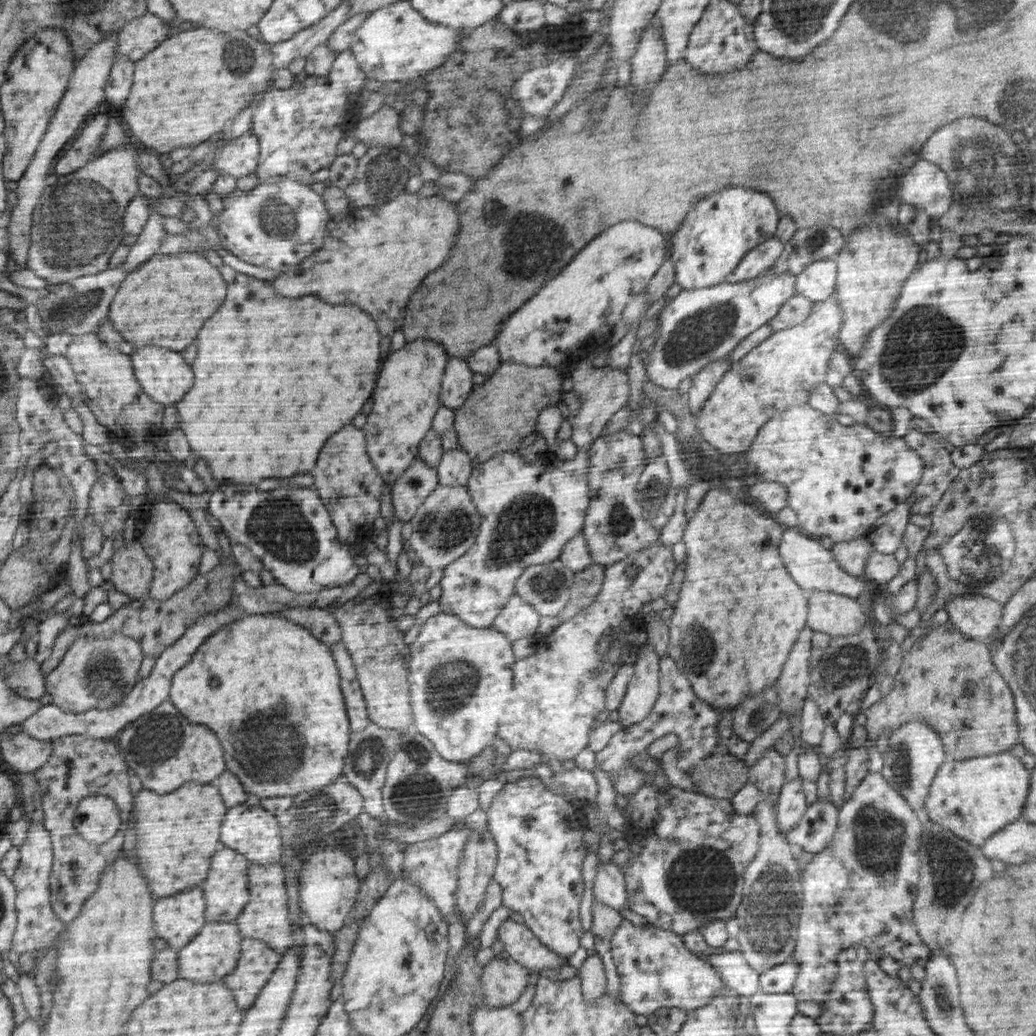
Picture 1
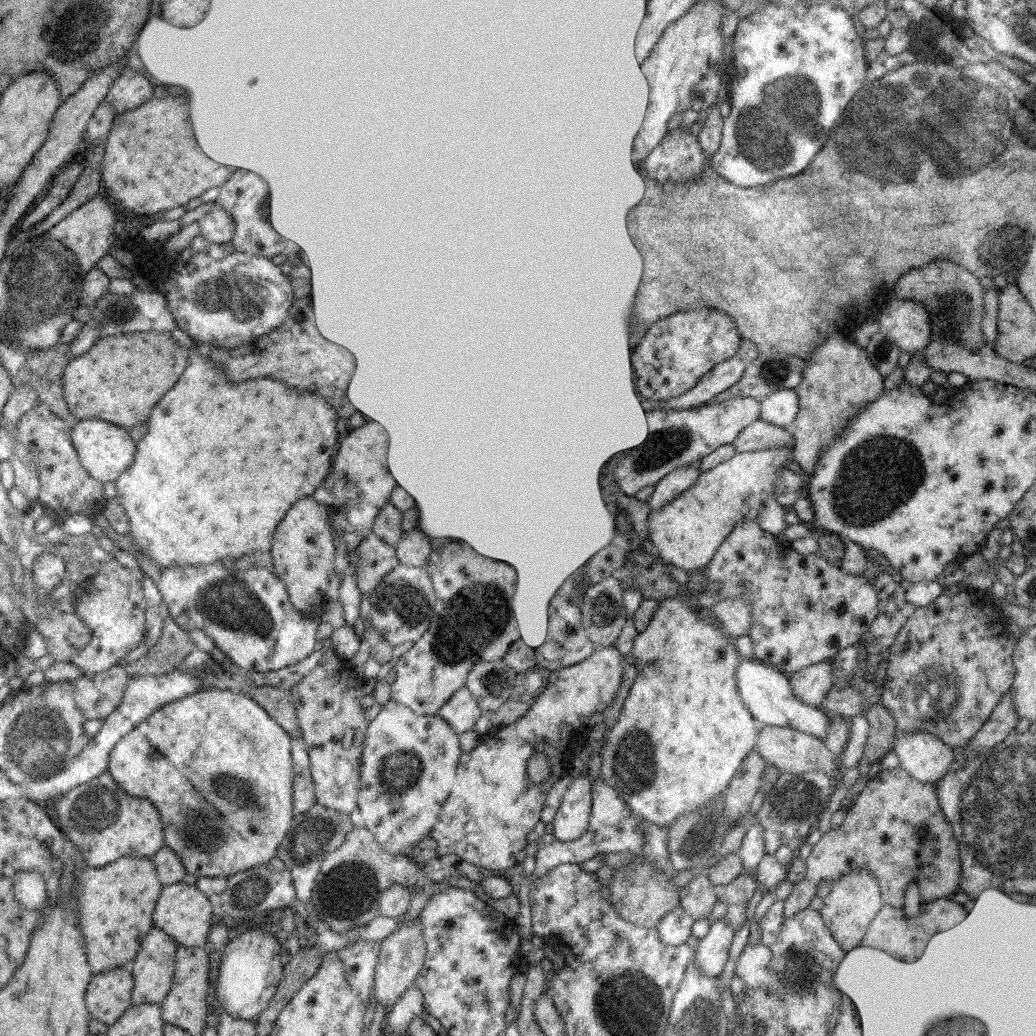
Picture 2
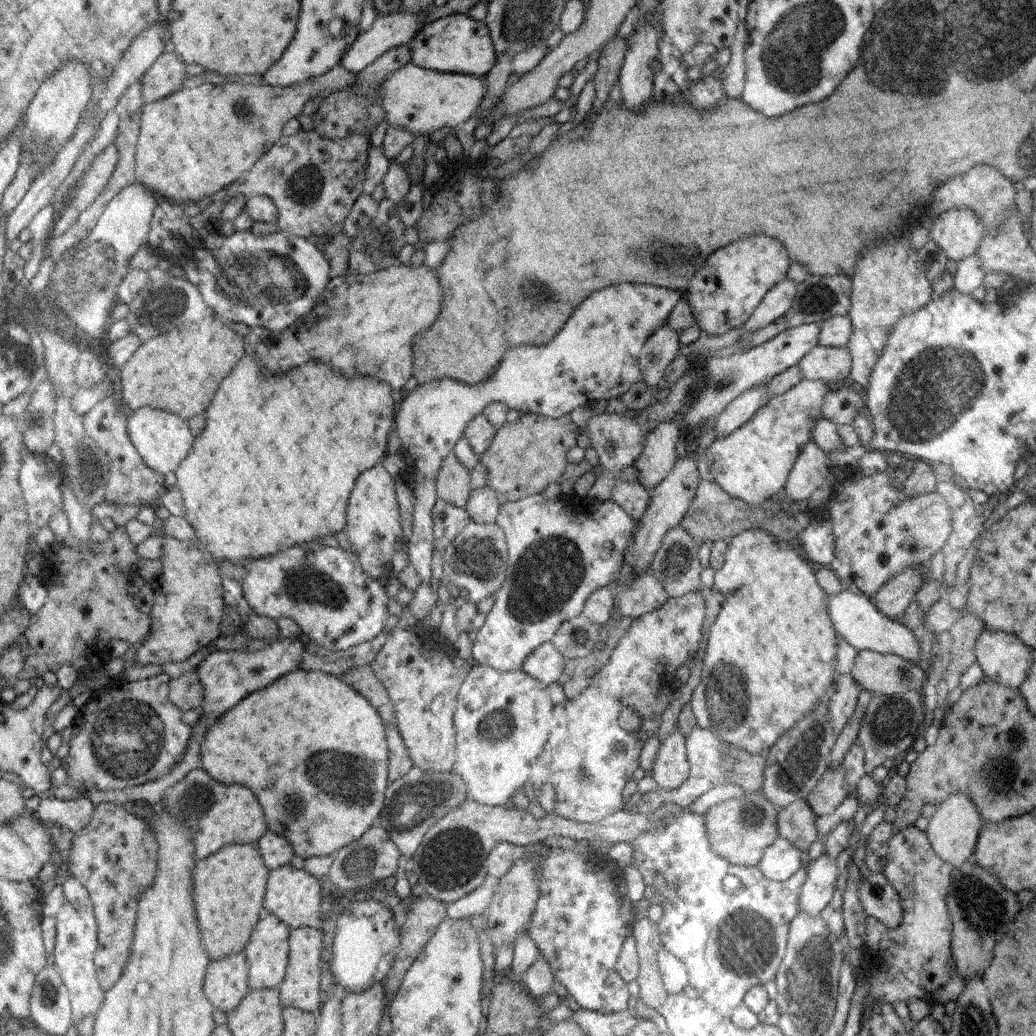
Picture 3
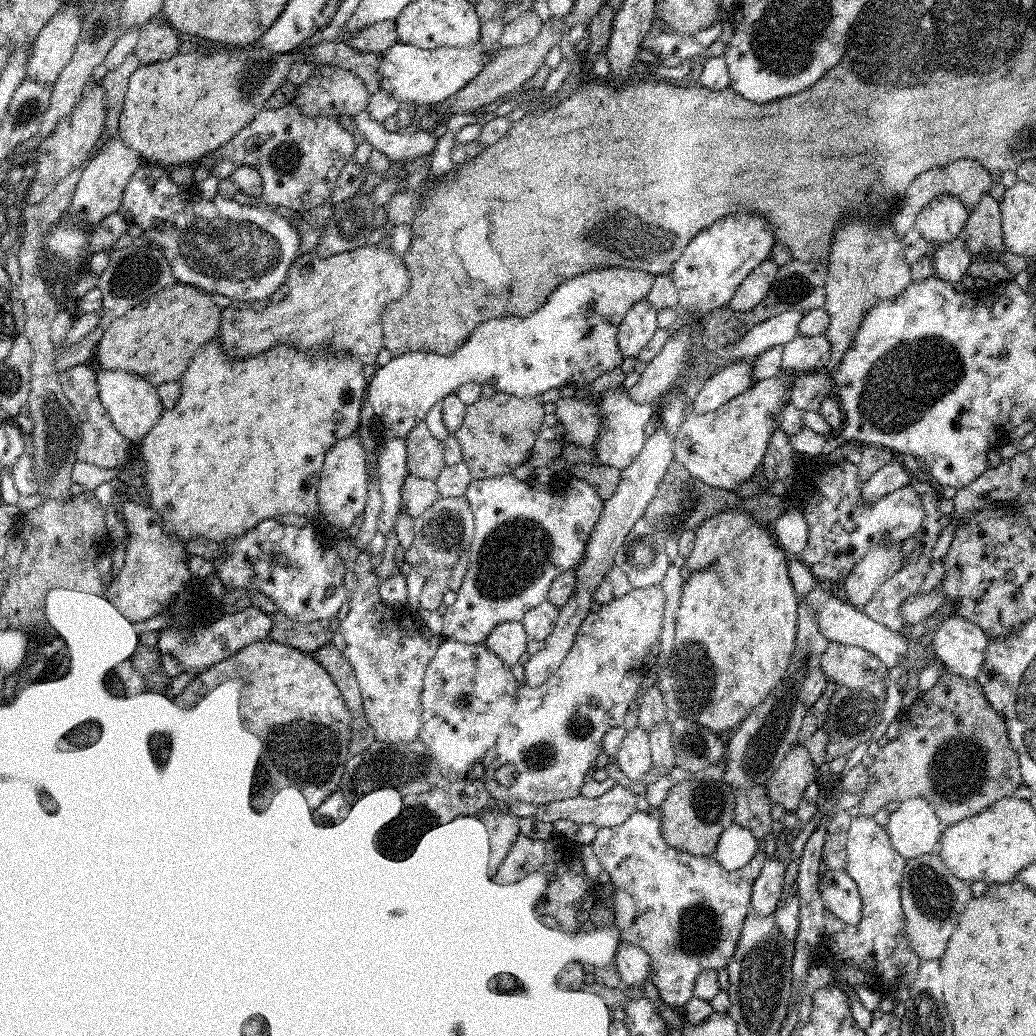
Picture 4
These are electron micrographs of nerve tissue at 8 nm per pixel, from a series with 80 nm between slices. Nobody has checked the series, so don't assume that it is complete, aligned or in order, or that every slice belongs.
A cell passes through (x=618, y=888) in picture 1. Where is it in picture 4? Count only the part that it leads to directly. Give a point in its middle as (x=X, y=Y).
(x=633, y=963)

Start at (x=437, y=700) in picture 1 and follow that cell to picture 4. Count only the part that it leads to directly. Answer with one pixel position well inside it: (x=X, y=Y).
(x=469, y=694)

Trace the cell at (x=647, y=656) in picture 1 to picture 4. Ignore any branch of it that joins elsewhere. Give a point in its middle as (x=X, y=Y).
(x=635, y=759)

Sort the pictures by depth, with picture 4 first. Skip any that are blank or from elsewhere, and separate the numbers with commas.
4, 3, 2, 1

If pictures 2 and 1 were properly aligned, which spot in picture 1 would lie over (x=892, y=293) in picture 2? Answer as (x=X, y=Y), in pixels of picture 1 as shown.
(x=918, y=153)

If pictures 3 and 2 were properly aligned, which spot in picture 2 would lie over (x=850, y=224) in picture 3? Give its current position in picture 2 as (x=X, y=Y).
(x=806, y=302)

